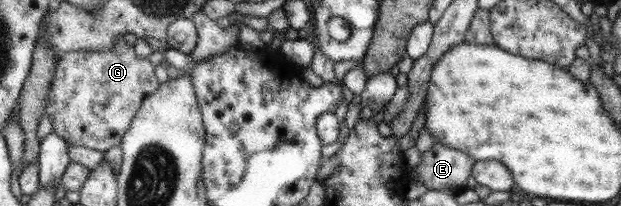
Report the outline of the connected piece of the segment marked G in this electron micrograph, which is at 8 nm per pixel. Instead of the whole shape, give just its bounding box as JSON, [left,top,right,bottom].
[43,35,159,153]

